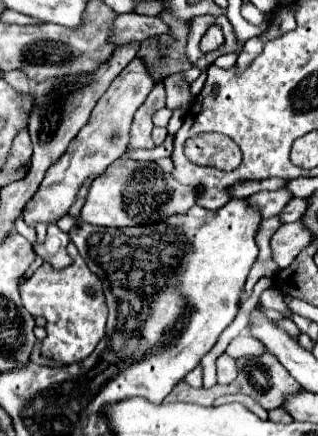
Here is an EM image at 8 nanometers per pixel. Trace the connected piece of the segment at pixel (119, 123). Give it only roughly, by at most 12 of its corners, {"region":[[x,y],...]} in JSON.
{"region":[[134,58],[70,150],[46,170],[22,218],[58,222],[88,178],[124,154],[154,78]]}

